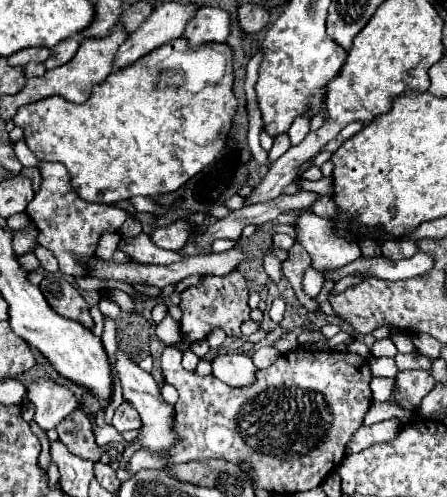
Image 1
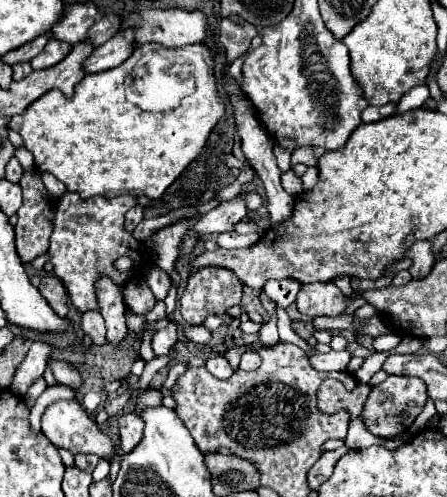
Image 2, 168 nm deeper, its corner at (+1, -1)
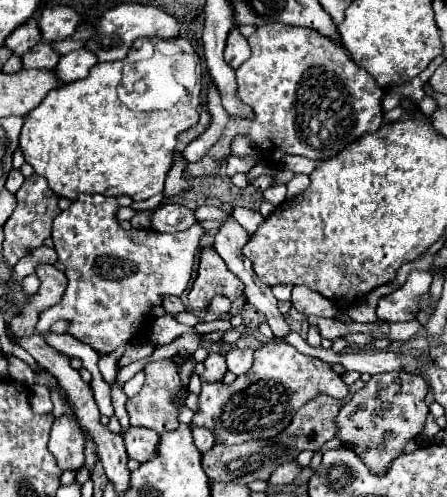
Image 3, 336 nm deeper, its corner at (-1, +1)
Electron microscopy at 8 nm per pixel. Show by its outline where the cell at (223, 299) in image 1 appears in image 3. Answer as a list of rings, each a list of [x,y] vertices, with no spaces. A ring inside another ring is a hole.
[[[205,246],[201,250],[199,274],[189,292],[189,308],[203,312],[215,294],[223,294],[229,300],[237,300],[243,294],[243,282],[231,274],[223,258],[215,254],[215,248]]]

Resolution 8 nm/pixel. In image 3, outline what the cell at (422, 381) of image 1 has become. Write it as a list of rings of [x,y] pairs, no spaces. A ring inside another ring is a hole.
[[[383,372],[371,376],[371,380],[359,392],[355,392],[335,416],[335,438],[359,454],[363,464],[373,474],[387,472],[389,464],[403,452],[405,444],[423,432],[425,420],[429,416],[429,408],[425,404],[427,390],[427,382],[417,374]]]

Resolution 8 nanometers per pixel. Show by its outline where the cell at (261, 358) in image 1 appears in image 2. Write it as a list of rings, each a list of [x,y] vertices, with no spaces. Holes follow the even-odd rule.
[[[245,352],[241,356],[241,364],[239,364],[241,370],[257,370],[259,366],[261,366],[261,356],[257,352]]]

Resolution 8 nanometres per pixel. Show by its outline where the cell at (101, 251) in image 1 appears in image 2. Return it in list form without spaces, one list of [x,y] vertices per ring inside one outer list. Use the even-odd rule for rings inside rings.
[[[101,276],[95,282],[95,292],[97,292],[97,302],[101,308],[101,314],[105,318],[107,326],[107,340],[119,342],[127,334],[127,324],[125,324],[125,314],[127,306],[123,302],[121,286],[117,286],[109,276]]]

